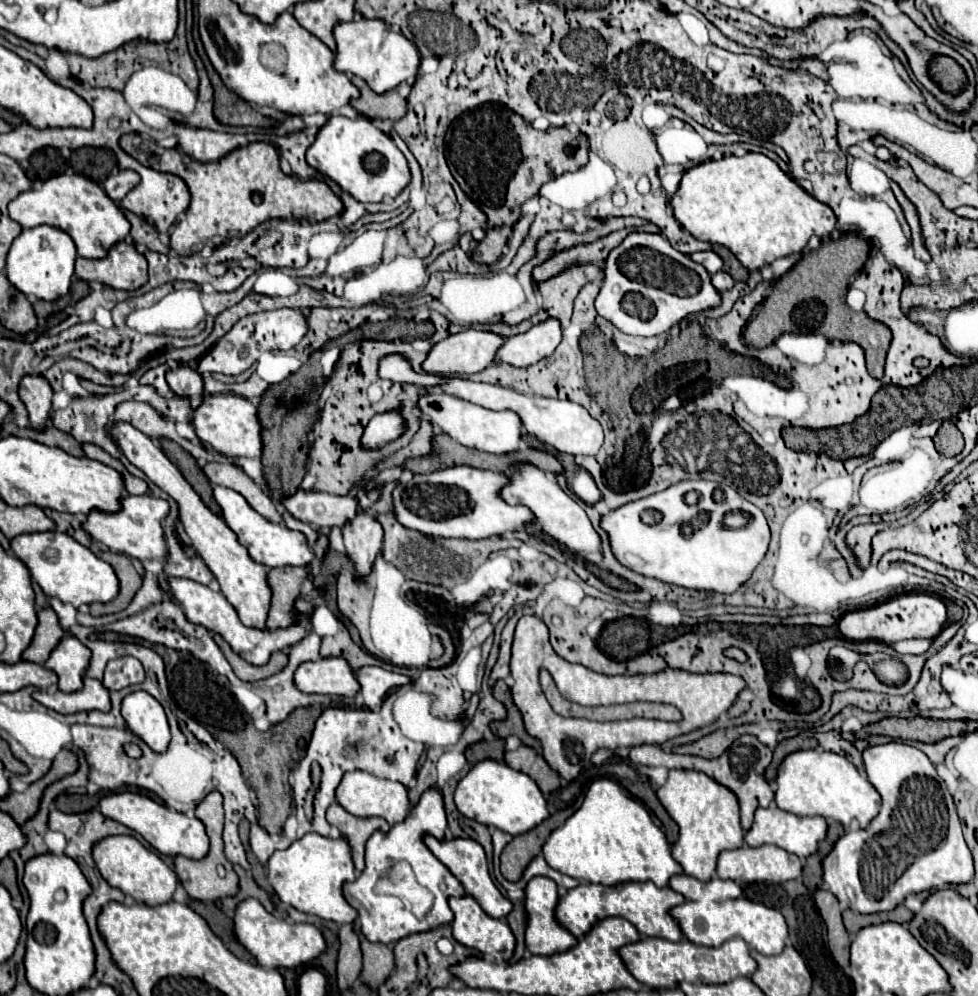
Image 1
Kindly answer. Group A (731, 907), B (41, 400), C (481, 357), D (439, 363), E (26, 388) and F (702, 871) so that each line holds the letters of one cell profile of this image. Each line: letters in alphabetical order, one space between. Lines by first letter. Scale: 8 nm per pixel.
A
B E
C D
F

